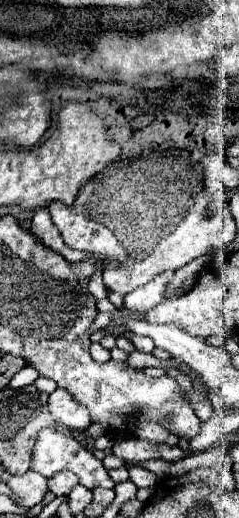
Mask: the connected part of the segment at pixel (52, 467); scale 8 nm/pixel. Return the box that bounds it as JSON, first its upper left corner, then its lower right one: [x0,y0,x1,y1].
[31,428,113,490]

